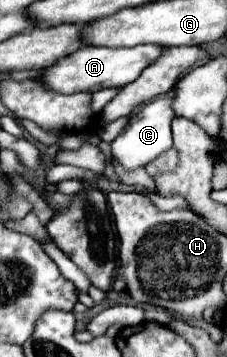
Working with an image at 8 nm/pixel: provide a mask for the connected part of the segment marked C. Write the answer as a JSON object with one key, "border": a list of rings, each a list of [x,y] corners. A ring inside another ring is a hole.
{"border":[[[157,97],[157,99],[141,105],[139,111],[129,119],[127,127],[111,143],[113,159],[119,161],[127,169],[135,169],[135,167],[147,165],[149,161],[157,159],[161,153],[165,153],[173,145],[173,139],[171,139],[171,121],[173,119],[175,119],[173,97]]]}

